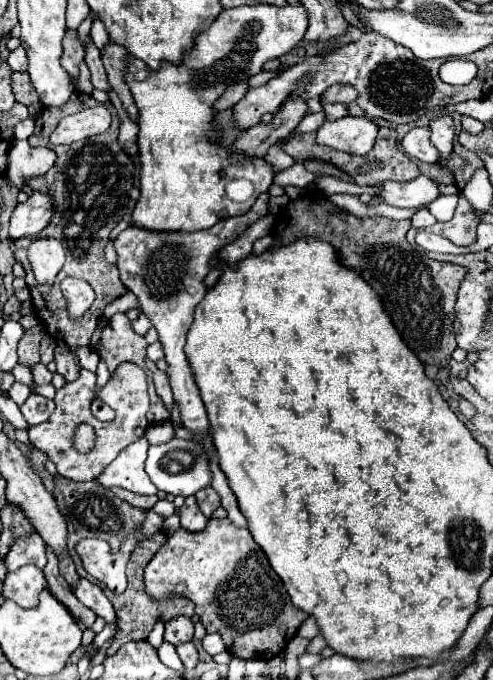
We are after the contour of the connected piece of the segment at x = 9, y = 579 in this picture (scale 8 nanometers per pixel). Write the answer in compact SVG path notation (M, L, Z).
M27 565L23 569L7 573L1 593L21 607L33 607L37 605L39 593L45 587L47 587L47 581L43 573L37 567Z

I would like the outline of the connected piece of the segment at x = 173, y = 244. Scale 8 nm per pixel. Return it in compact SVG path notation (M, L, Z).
M261 193L249 213L241 217L221 219L217 225L205 231L197 231L197 233L149 231L149 229L131 225L115 239L115 251L119 255L115 265L119 269L121 281L131 293L137 295L141 303L141 311L151 319L153 327L159 331L159 341L165 347L165 361L169 363L167 375L173 387L173 397L181 407L181 423L191 431L205 433L209 429L207 411L201 401L201 395L193 377L193 369L183 351L187 331L193 325L195 307L203 301L203 297L209 291L207 285L203 283L207 273L211 271L209 261L217 251L221 251L225 245L241 237L251 223L259 221L267 213L269 213L269 193Z

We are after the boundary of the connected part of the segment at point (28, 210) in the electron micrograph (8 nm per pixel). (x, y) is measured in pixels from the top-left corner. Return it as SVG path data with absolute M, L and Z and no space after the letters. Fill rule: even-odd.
M33 193L27 203L19 203L11 215L11 227L9 237L21 239L21 237L33 237L43 227L49 225L53 215L53 207L49 205L49 195Z

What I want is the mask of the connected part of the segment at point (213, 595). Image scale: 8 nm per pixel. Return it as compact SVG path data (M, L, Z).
M211 517L203 531L191 533L187 529L177 529L167 535L161 549L145 567L145 587L153 599L161 599L169 593L189 597L195 603L195 613L201 617L207 633L219 633L227 645L227 651L241 659L271 659L279 655L295 637L299 625L309 617L305 611L291 605L279 575L275 575L263 549L253 541L251 533L235 527L229 519Z

